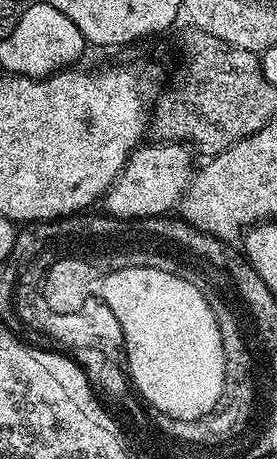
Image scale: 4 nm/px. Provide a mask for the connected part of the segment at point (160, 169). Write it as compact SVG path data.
M180 142L156 143L160 144L145 143L128 157L128 163L102 197L103 211L107 215L118 220L140 220L160 209L179 205L194 175L193 149Z

